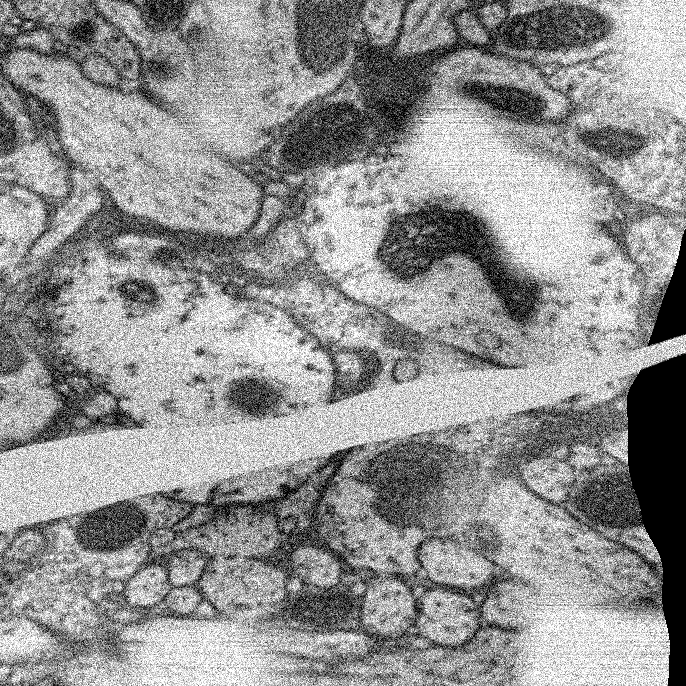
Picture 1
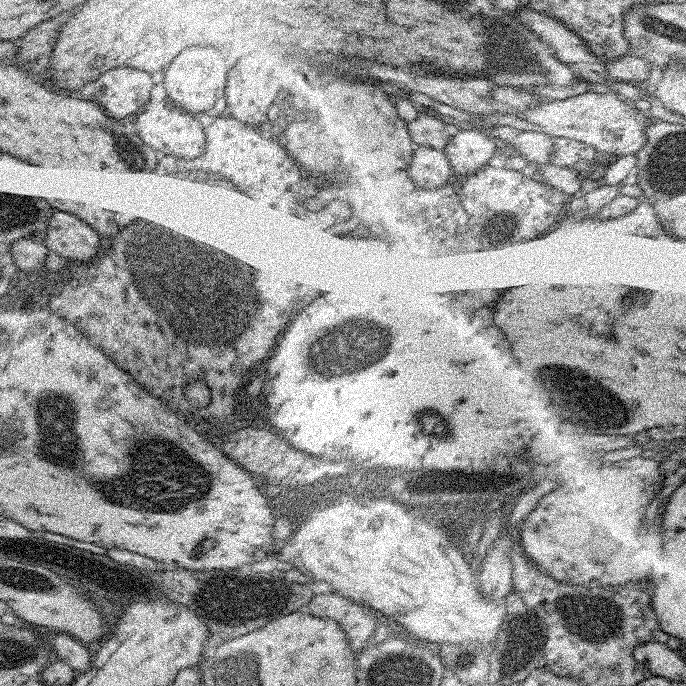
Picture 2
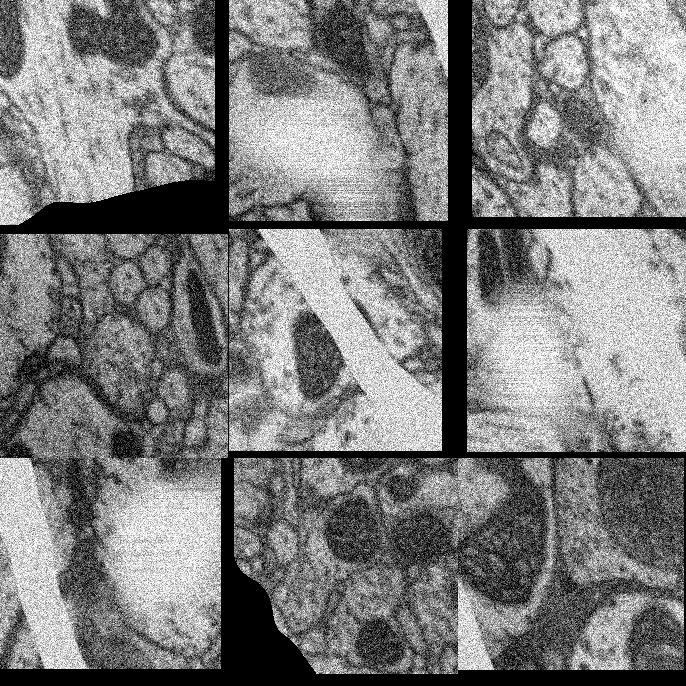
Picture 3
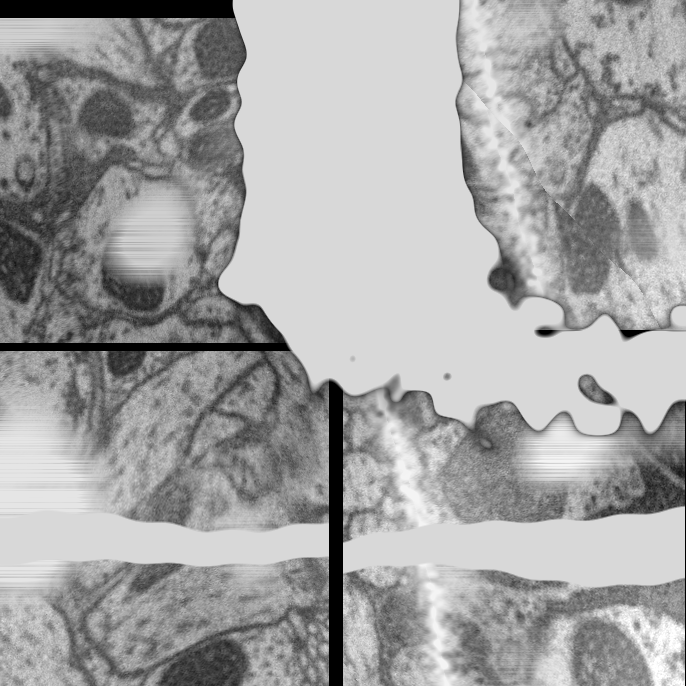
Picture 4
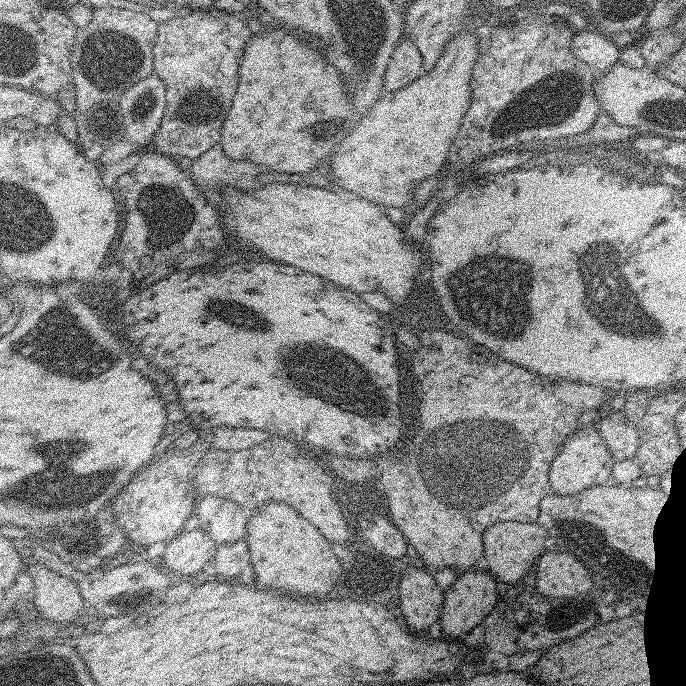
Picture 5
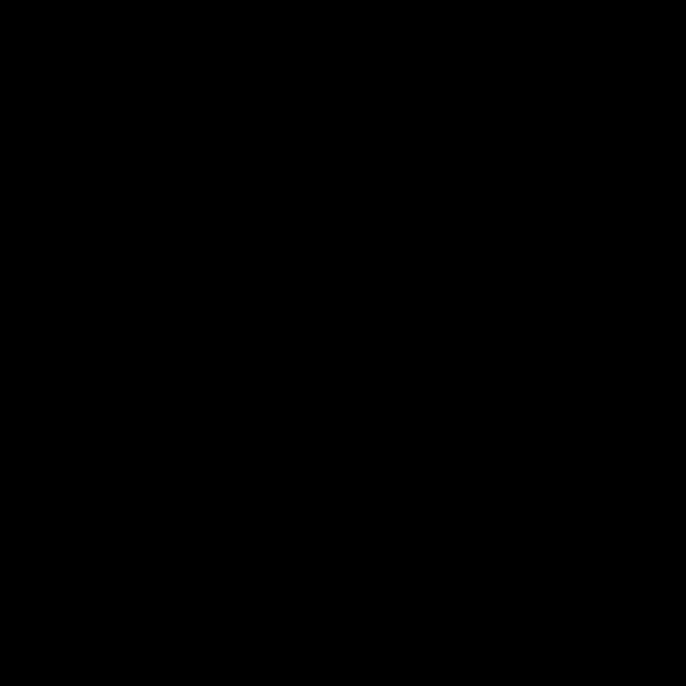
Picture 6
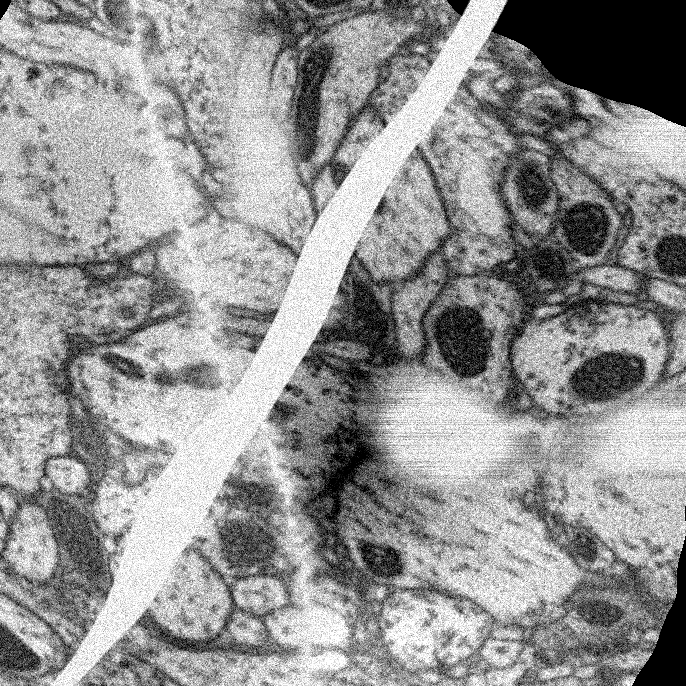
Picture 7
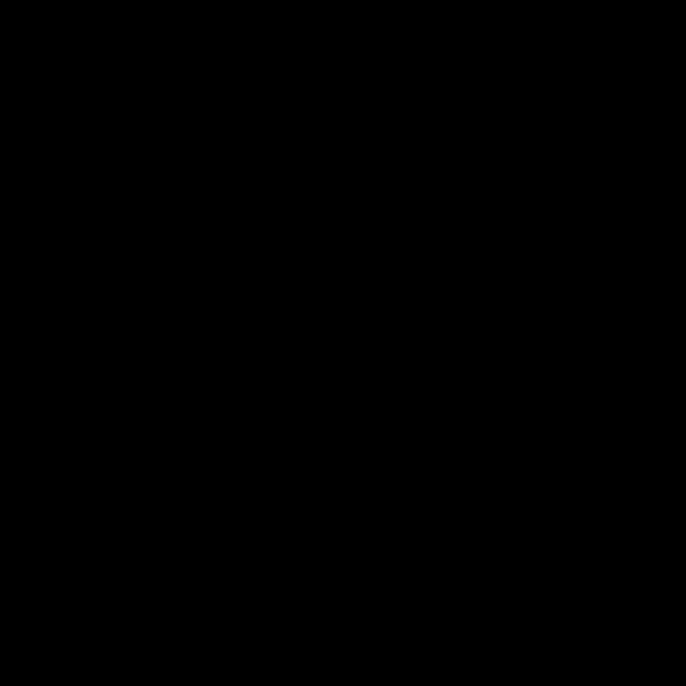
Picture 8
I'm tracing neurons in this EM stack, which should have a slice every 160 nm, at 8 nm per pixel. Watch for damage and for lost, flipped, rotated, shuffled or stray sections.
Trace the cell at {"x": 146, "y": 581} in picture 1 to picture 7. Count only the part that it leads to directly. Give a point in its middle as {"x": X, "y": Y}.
{"x": 289, "y": 627}

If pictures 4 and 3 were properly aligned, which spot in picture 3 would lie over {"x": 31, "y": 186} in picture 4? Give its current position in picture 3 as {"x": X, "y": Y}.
{"x": 171, "y": 634}

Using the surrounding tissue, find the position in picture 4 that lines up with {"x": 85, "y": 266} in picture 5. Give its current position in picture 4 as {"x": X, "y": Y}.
{"x": 82, "y": 218}

